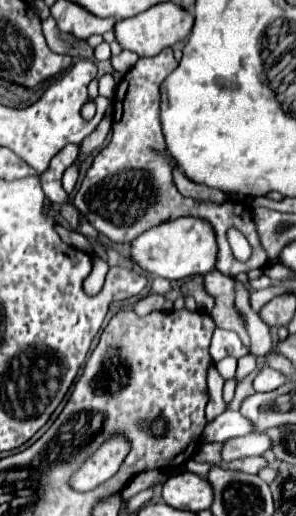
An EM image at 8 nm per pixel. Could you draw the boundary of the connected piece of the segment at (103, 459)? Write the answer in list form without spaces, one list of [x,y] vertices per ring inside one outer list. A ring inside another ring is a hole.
[[[113,438],[109,444],[101,446],[71,478],[71,486],[75,490],[91,490],[99,486],[103,480],[109,480],[121,466],[129,444],[125,438]]]

